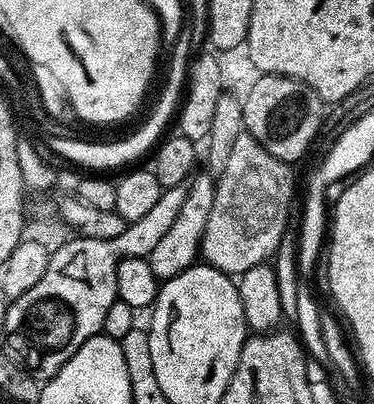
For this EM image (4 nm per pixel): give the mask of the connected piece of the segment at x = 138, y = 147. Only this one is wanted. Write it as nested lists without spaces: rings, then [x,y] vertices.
[[[188,29],[181,30],[179,36],[176,37],[173,42],[172,59],[170,61],[170,67],[168,69],[168,79],[166,85],[154,107],[152,115],[147,119],[146,123],[132,135],[128,136],[122,141],[112,141],[110,143],[91,143],[91,140],[84,139],[82,144],[74,145],[74,161],[78,159],[78,162],[84,161],[90,163],[90,171],[110,171],[118,169],[118,161],[122,162],[122,159],[128,164],[136,161],[136,158],[145,155],[155,146],[155,143],[161,138],[161,135],[165,132],[164,127],[168,121],[175,116],[177,112],[179,102],[182,97],[182,92],[187,80],[187,70],[190,64],[190,58],[192,51],[190,51],[190,43],[192,41],[192,35],[188,32]]]

